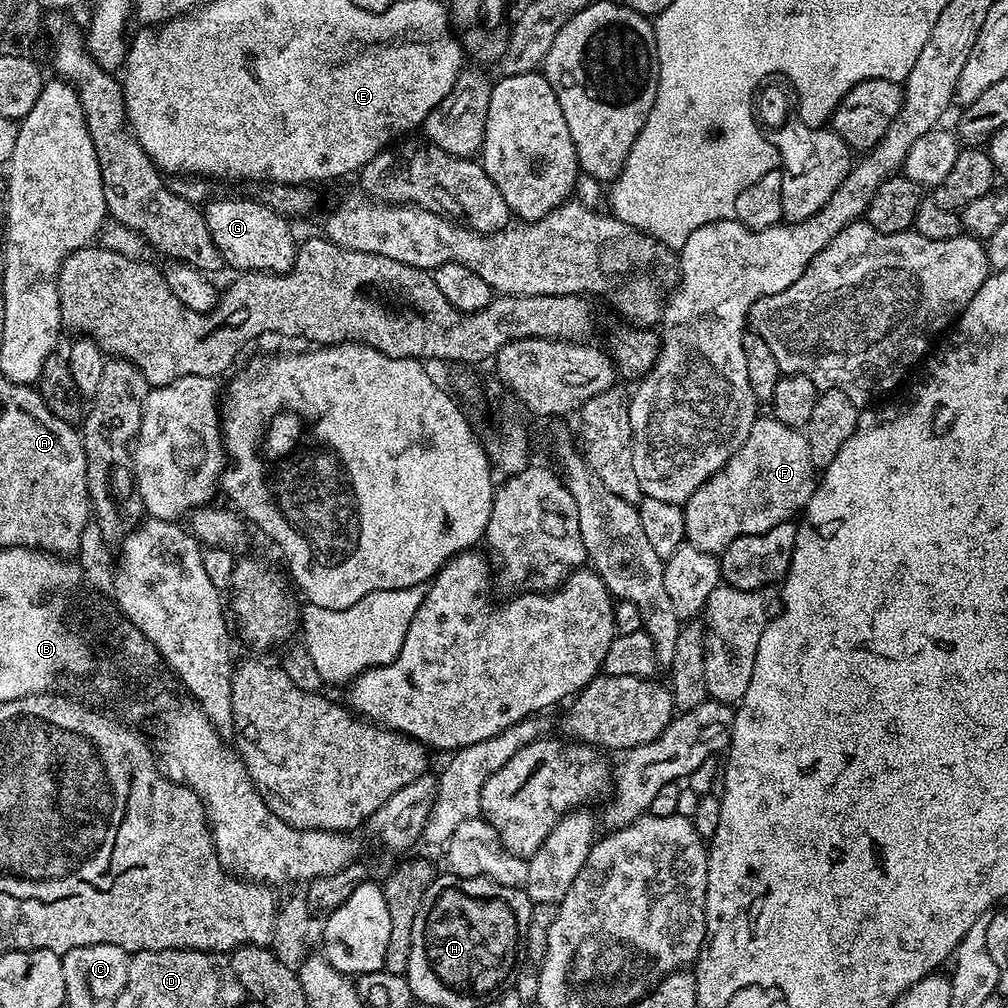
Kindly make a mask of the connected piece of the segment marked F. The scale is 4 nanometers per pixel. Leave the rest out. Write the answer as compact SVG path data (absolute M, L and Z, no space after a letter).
M771 414L761 415L754 422L746 442L728 459L726 466L722 466L722 470L714 473L698 490L694 490L692 497L682 505L684 539L703 552L722 553L739 536L762 534L774 526L789 523L793 518L799 517L808 507L817 483L818 470L812 465L807 435L799 428L778 422Z

